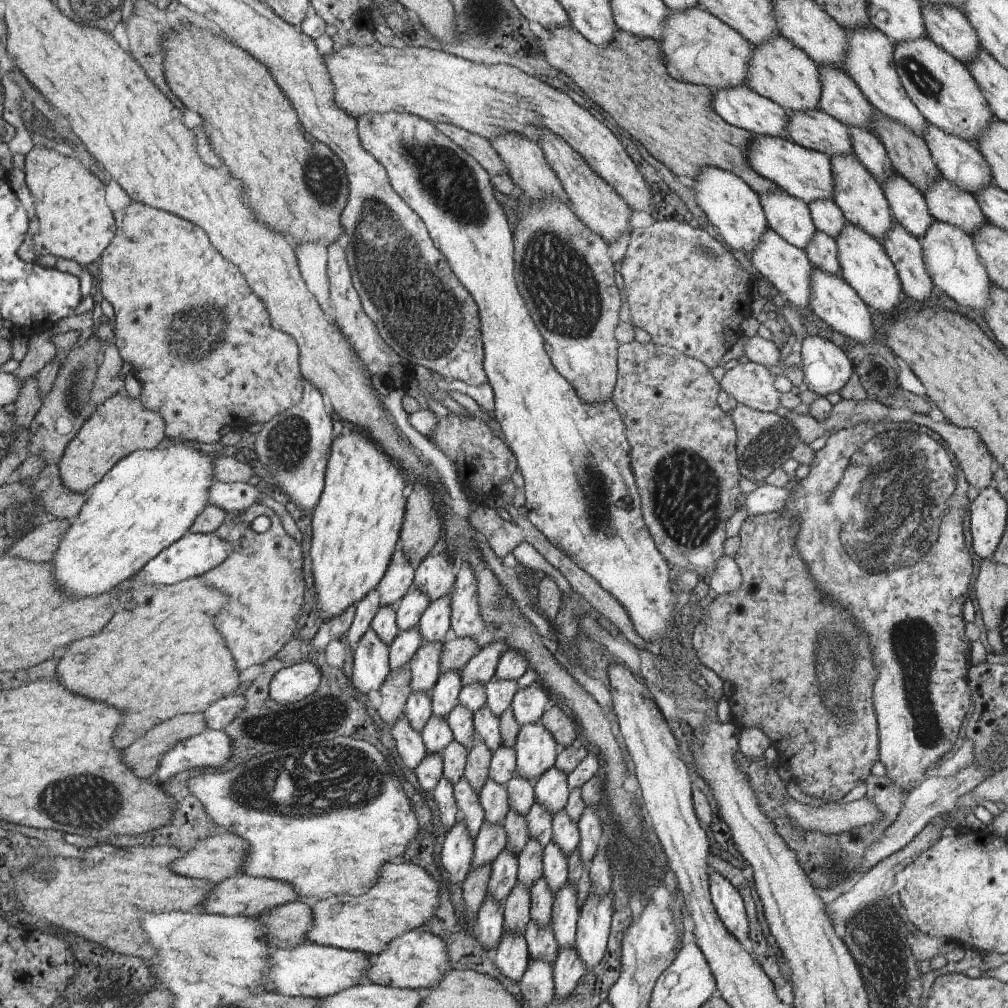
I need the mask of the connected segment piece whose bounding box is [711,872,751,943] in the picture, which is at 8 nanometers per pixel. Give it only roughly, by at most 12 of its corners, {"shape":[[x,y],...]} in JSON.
{"shape":[[711,877],[712,901],[727,929],[748,940],[748,918],[738,889]]}

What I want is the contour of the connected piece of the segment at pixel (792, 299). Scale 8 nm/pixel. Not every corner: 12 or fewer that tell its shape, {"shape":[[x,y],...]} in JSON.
{"shape":[[771,228],[752,265],[790,305],[811,311],[813,267]]}

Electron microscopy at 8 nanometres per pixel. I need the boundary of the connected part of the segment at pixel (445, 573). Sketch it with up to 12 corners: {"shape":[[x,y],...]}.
{"shape":[[431,553],[415,566],[414,585],[431,602],[452,592],[452,562]]}

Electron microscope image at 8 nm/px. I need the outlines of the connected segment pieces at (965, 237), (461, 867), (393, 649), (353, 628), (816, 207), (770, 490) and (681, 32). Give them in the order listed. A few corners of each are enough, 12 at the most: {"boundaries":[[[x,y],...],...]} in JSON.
{"boundaries":[[[936,221],[920,239],[932,283],[984,314],[991,281],[972,236]],[[461,819],[447,831],[440,864],[452,884],[471,871],[475,840]],[[418,626],[399,632],[389,650],[391,672],[407,666],[423,645]],[[378,587],[356,605],[344,636],[355,648],[380,610]],[[832,199],[812,202],[816,229],[834,240],[847,221]],[[759,483],[745,494],[750,517],[782,511],[790,487]],[[701,6],[669,10],[660,44],[675,80],[746,85],[753,50]]]}

